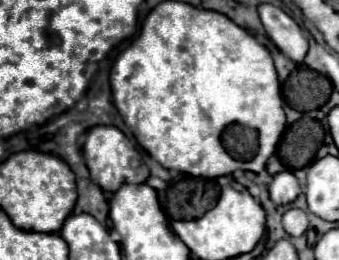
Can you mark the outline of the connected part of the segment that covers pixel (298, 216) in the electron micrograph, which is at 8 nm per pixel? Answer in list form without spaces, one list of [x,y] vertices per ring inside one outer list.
[[[300,208],[286,210],[284,216],[282,216],[282,222],[284,222],[284,230],[290,236],[302,236],[306,232],[306,228],[308,228],[308,216]]]

